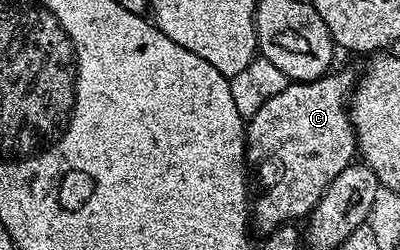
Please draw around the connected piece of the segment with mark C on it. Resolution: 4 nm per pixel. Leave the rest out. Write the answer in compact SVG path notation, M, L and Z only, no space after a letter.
M335 71L321 75L310 83L289 82L282 93L270 97L270 101L266 101L266 105L262 105L262 109L258 109L258 113L247 120L246 139L251 150L253 147L260 151L262 158L269 159L280 170L280 180L257 203L255 200L251 208L250 219L257 232L267 233L283 223L303 220L312 212L314 205L318 205L330 181L334 181L334 177L338 177L338 173L342 173L342 169L346 169L357 158L356 134L346 106L354 90L354 75L352 79L348 71Z

